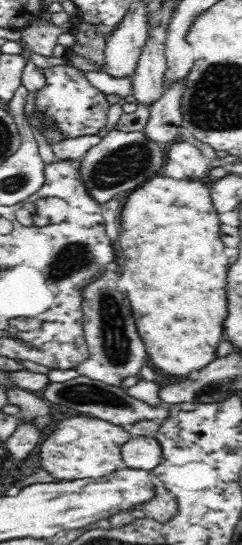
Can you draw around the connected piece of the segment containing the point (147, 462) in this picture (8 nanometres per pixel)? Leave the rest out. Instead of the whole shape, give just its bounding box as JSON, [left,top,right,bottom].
[121,436,163,472]

